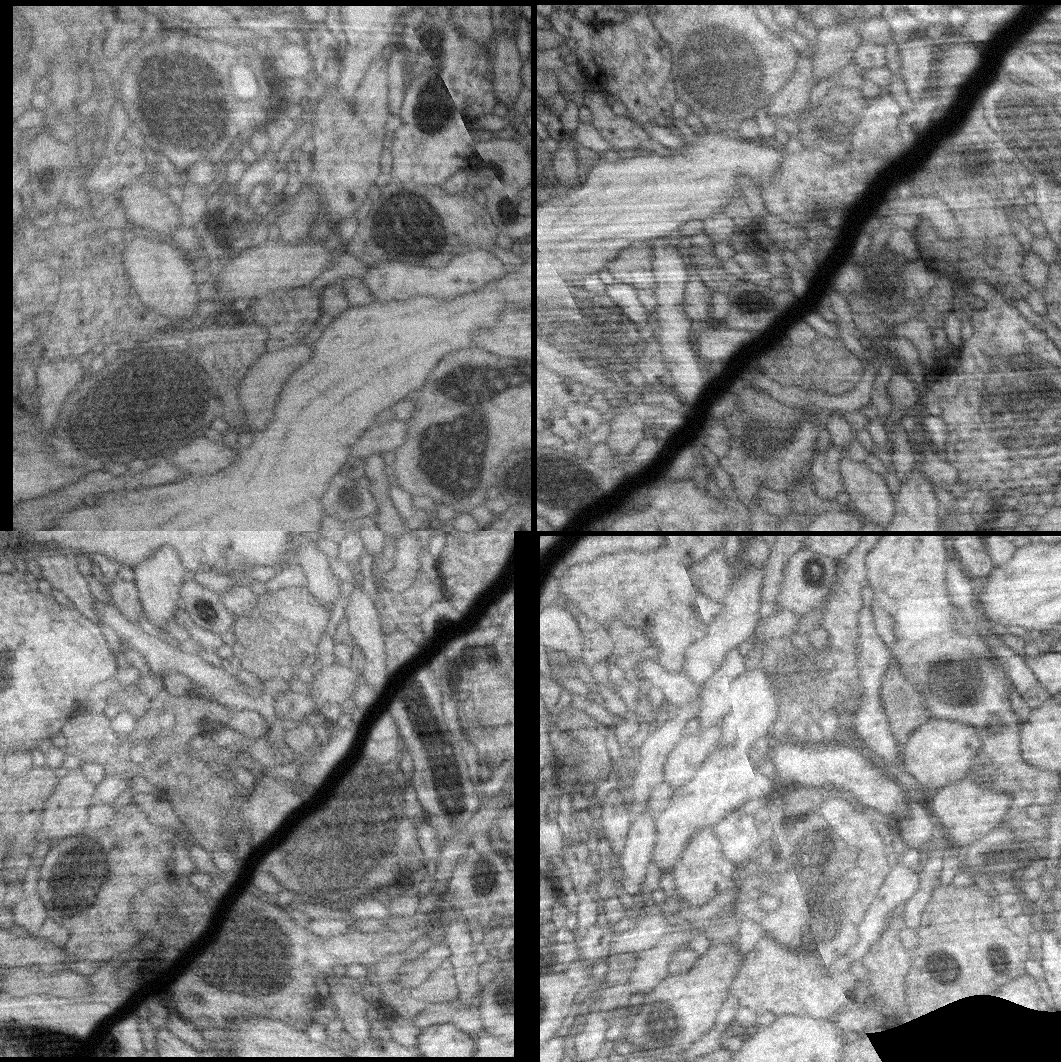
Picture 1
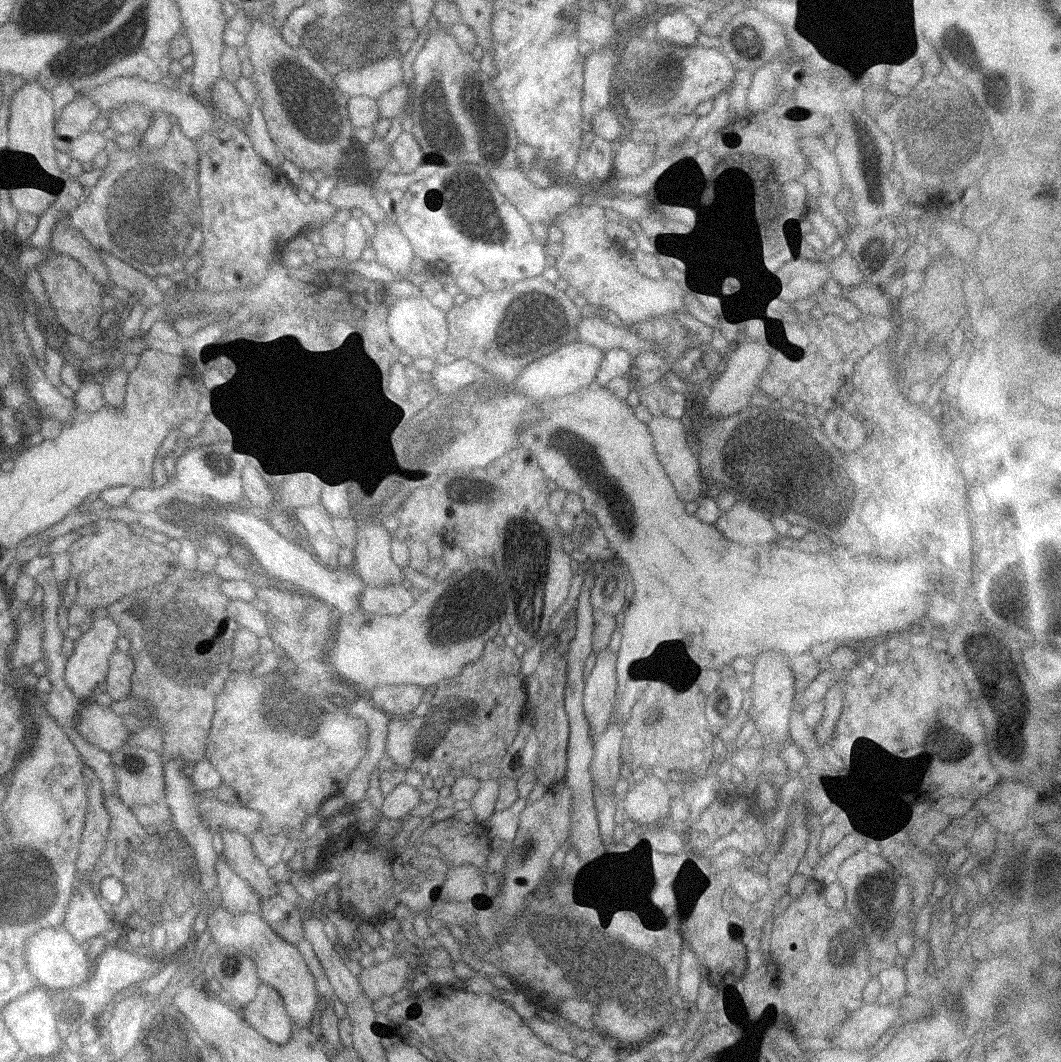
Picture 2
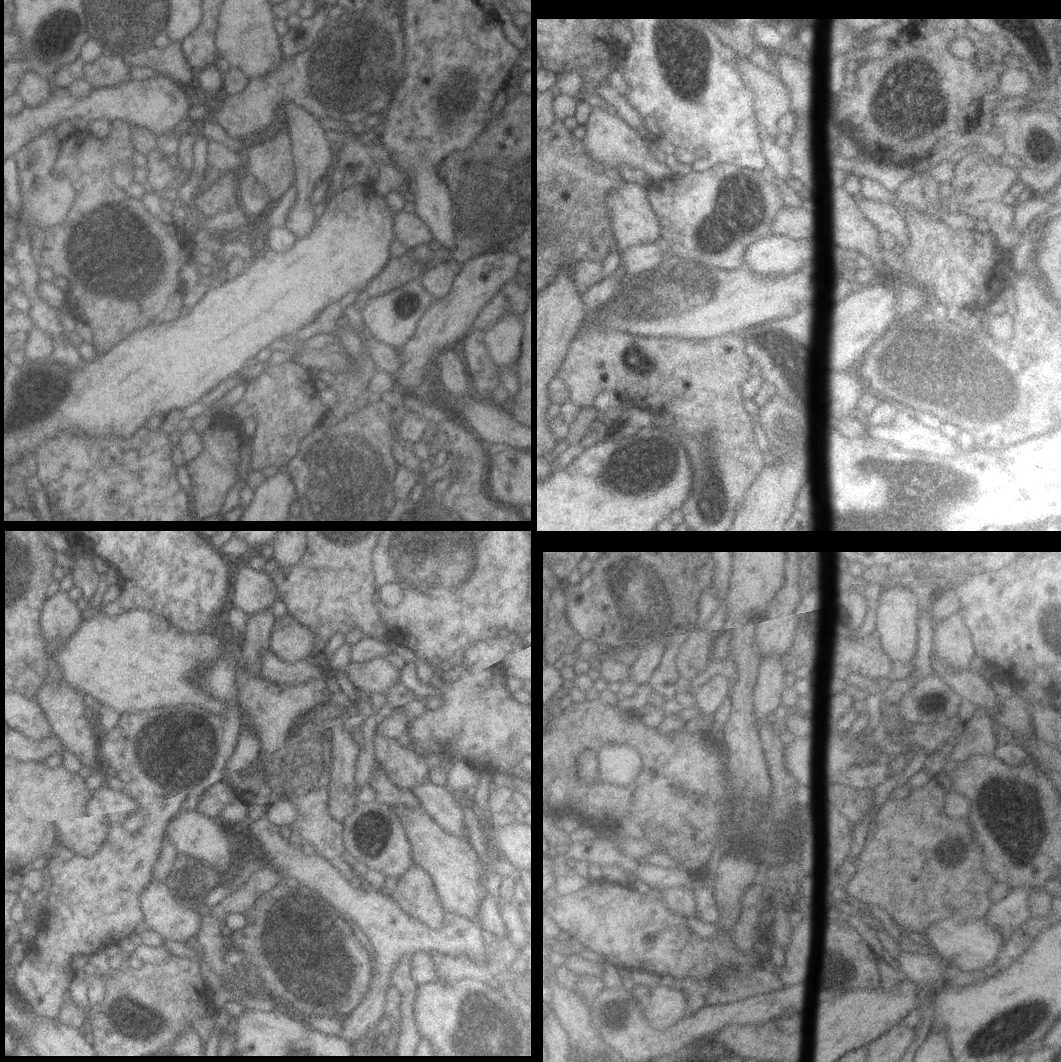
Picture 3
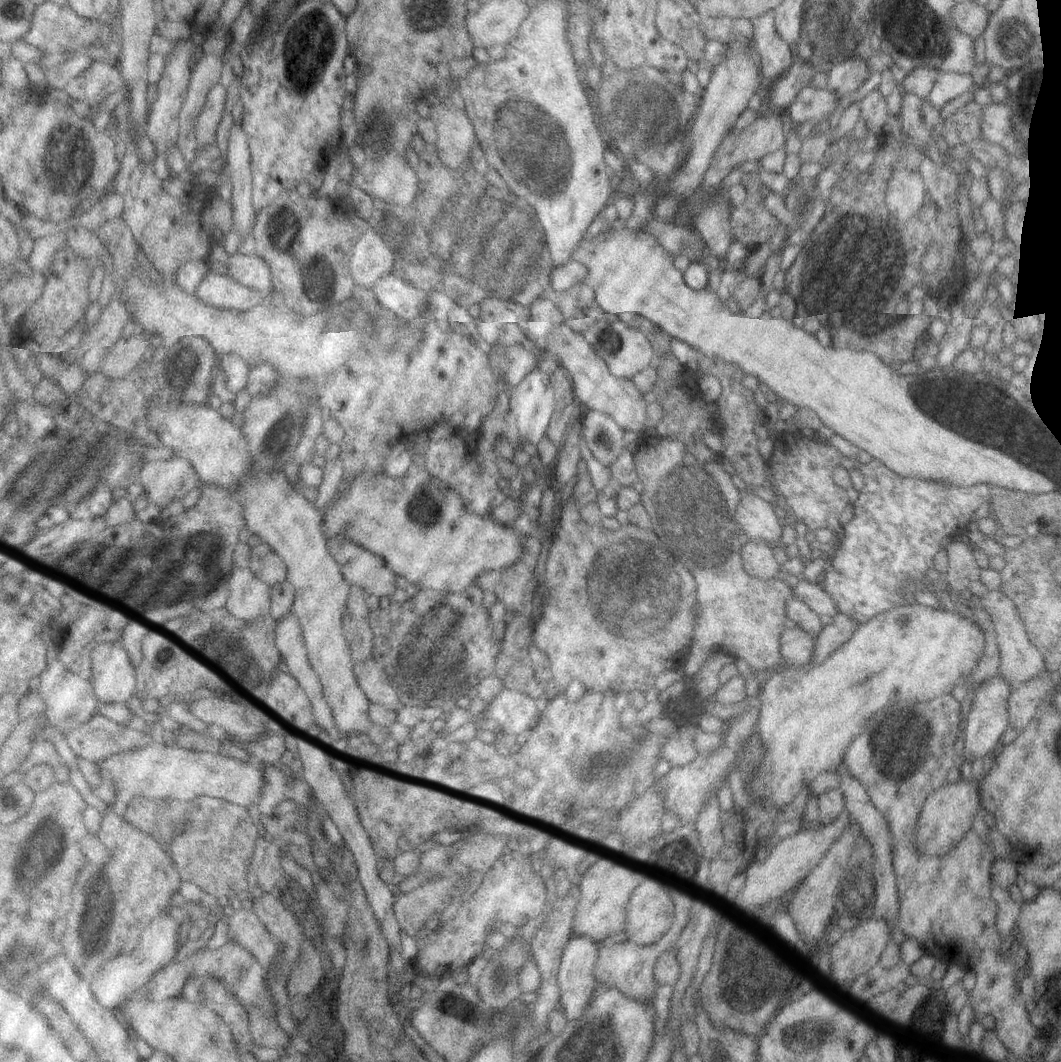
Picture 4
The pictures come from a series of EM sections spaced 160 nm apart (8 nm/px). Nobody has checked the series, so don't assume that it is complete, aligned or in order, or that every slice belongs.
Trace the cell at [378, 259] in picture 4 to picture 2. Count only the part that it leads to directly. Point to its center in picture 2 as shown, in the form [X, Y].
[416, 327]

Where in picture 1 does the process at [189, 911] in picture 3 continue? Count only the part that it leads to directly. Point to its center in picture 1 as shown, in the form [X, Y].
[969, 809]

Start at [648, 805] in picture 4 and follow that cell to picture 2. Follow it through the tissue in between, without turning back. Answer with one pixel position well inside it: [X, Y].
[237, 851]

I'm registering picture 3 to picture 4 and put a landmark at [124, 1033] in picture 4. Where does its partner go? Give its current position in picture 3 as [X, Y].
[933, 999]

